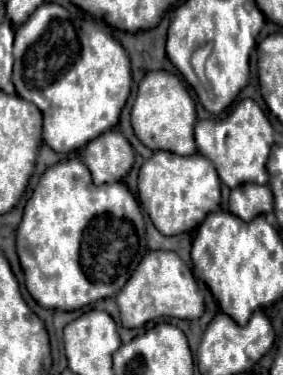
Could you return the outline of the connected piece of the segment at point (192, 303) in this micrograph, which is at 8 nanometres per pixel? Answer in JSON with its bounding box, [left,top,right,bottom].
[115,250,203,328]

